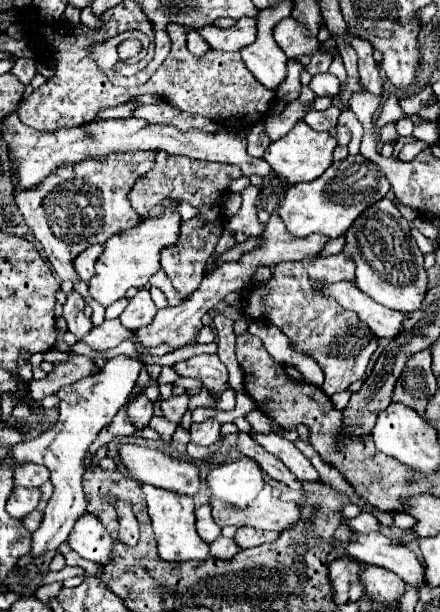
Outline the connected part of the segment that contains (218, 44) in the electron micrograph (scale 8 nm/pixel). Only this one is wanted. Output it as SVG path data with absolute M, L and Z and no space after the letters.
M240 19L230 29L218 29L214 25L198 29L200 35L210 43L212 49L240 51L256 41L256 19Z

